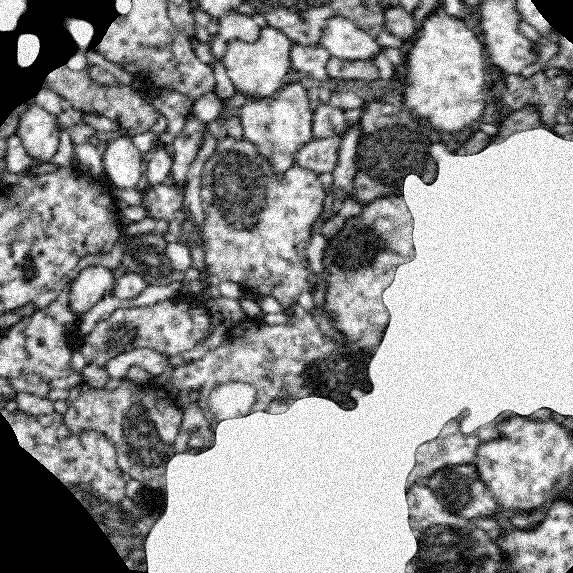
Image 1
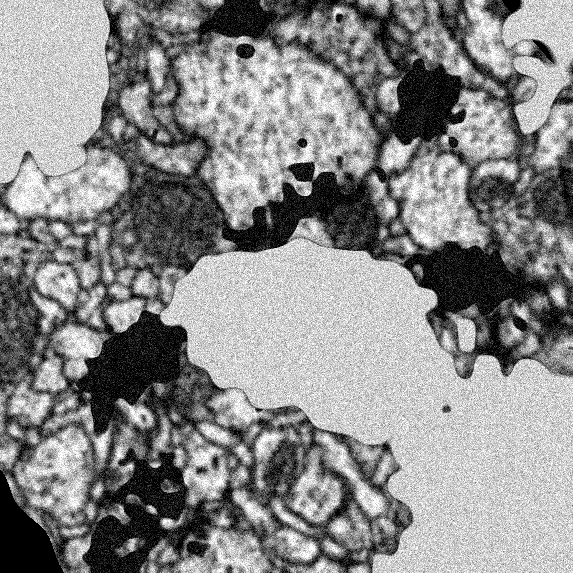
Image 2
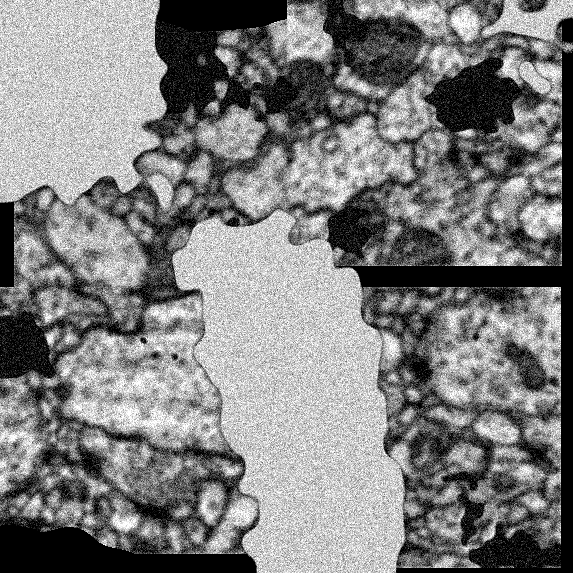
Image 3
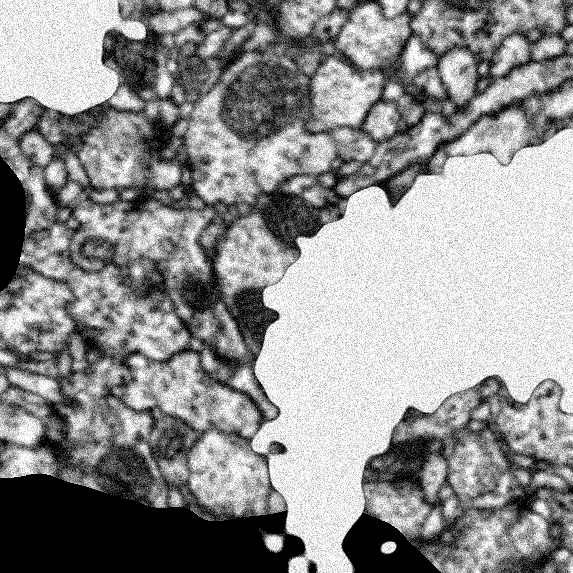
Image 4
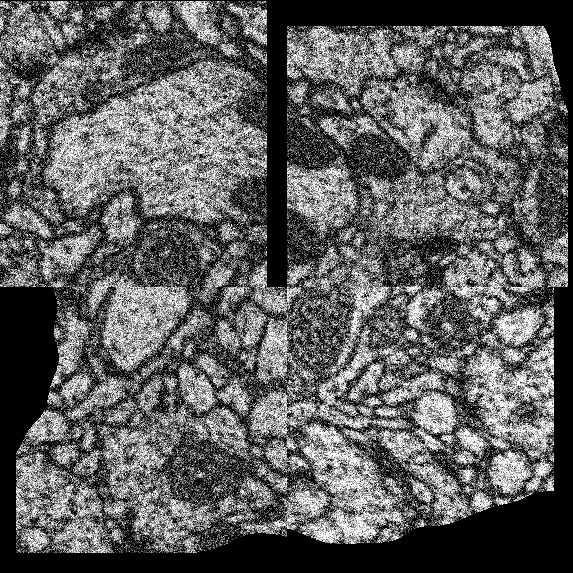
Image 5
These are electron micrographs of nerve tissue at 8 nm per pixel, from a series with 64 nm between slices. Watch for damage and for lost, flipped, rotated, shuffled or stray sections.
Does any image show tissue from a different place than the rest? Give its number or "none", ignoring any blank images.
none

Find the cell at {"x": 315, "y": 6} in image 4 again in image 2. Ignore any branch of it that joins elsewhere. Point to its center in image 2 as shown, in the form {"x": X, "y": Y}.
{"x": 54, "y": 474}

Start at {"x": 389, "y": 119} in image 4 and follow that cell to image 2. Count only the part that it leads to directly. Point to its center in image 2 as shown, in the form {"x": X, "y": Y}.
{"x": 145, "y": 283}

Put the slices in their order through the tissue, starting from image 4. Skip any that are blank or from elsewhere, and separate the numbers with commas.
4, 5, 1, 3, 2

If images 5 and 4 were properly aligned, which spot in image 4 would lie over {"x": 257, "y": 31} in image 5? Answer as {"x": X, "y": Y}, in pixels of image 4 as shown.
{"x": 252, "y": 413}

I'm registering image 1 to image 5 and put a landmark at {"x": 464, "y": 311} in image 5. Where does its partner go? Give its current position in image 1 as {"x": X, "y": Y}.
{"x": 140, "y": 272}

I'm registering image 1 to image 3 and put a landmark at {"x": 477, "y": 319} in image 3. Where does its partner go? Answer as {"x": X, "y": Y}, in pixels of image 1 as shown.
{"x": 39, "y": 194}

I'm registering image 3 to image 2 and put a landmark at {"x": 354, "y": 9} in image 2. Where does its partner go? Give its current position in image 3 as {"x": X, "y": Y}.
{"x": 127, "y": 493}

